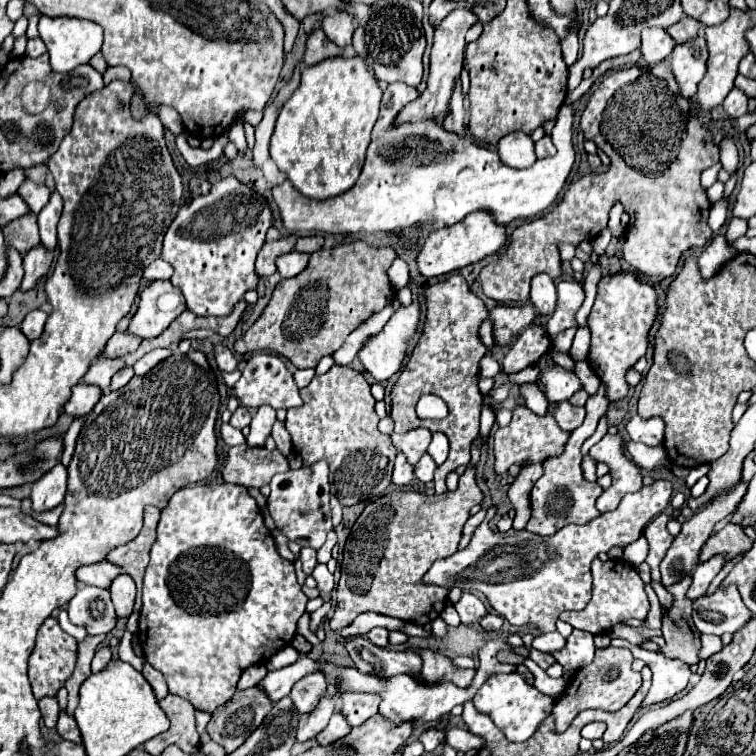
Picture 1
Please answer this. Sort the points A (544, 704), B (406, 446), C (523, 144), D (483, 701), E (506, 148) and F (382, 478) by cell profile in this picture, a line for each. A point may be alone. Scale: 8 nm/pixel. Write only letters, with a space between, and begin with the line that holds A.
A D
B
C E
F

